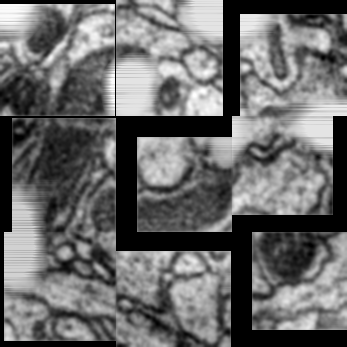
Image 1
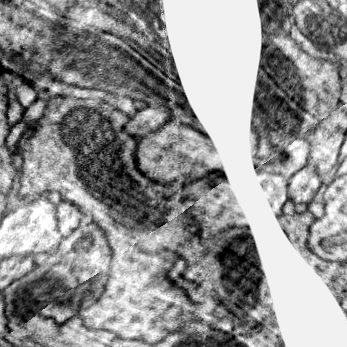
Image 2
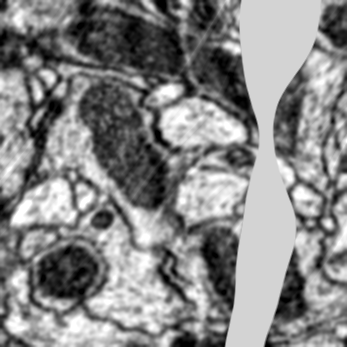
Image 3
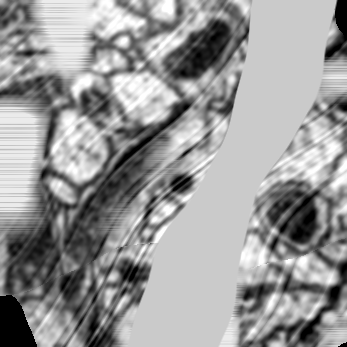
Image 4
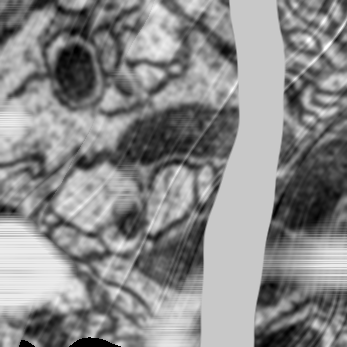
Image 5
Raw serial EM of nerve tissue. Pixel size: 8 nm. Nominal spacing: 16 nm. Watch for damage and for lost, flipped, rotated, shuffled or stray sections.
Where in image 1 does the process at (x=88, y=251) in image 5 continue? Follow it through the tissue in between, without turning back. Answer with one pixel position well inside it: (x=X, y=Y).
(x=204, y=66)

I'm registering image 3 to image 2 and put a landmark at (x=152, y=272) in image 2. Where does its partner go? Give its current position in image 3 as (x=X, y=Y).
(x=148, y=267)

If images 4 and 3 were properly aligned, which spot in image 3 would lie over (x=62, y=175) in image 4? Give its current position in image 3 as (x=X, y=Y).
(x=179, y=100)

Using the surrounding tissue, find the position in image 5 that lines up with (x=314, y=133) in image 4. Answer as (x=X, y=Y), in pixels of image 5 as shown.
(x=14, y=140)

